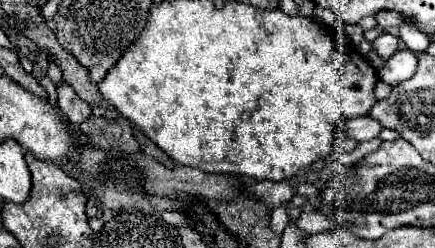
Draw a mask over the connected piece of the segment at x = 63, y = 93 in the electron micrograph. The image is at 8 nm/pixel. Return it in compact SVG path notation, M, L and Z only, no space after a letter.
M67 82L57 84L57 94L57 104L71 124L81 124L91 116L91 106L85 100L81 100Z

